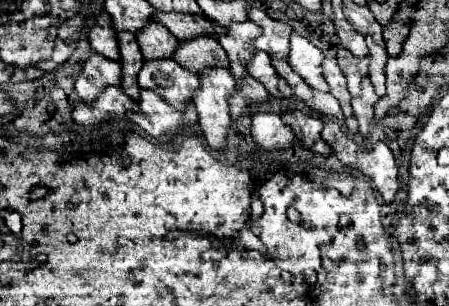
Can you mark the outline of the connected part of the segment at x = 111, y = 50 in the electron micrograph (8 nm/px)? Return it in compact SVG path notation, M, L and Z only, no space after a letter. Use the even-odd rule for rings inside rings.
M94 24L94 26L90 28L88 40L90 40L92 50L96 50L98 54L102 54L102 56L106 56L106 58L112 58L112 60L120 60L118 42L116 42L116 30L110 28L108 24L106 24L106 26Z

